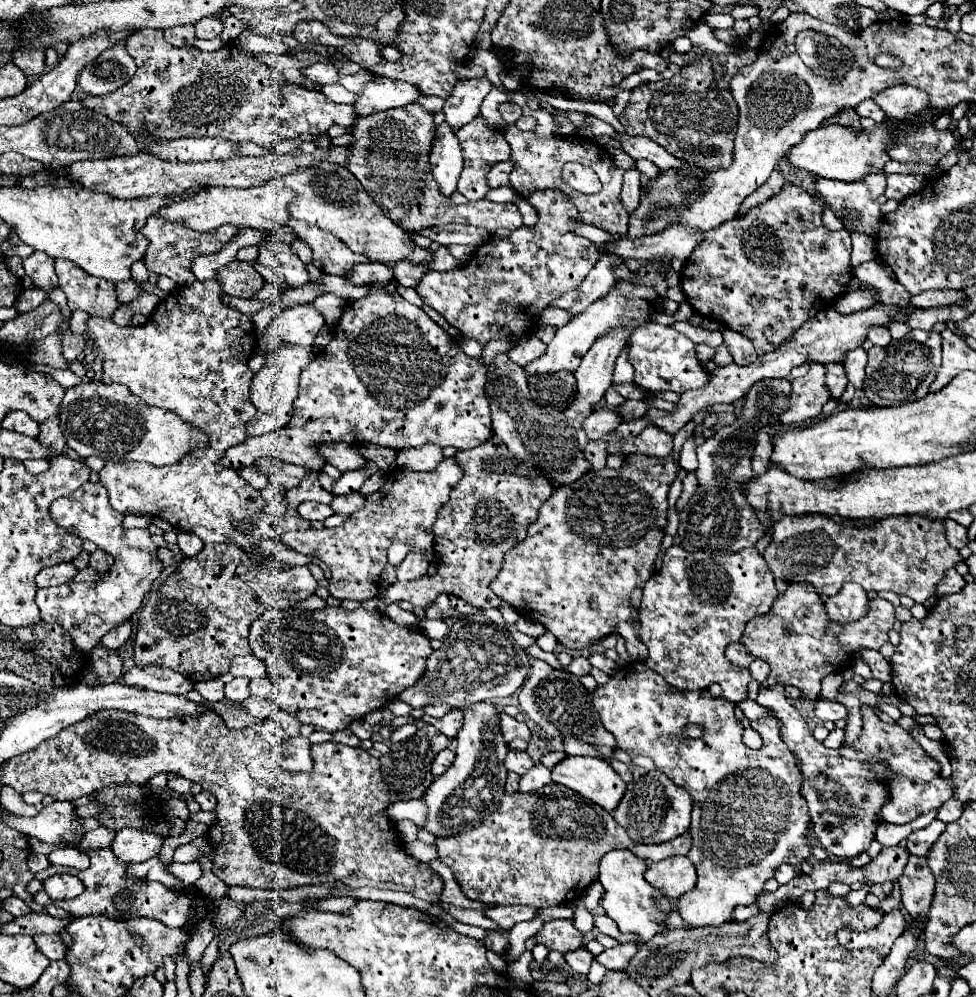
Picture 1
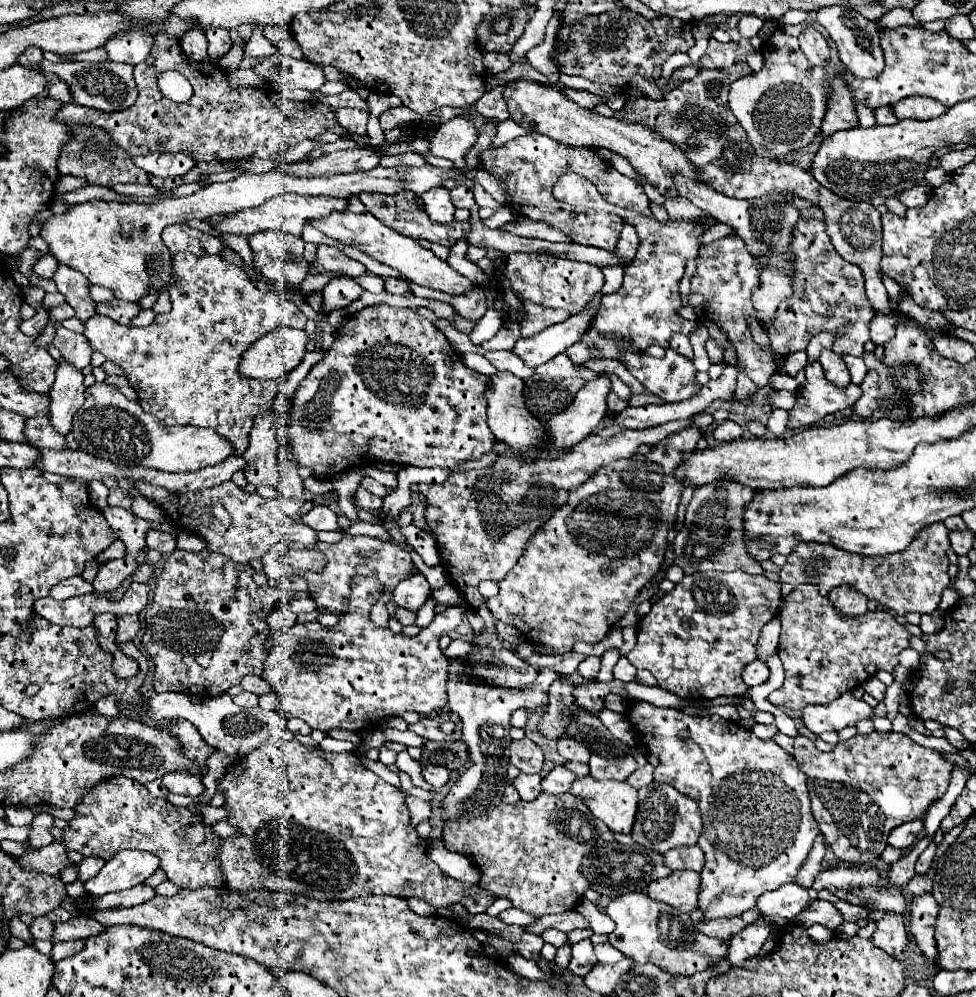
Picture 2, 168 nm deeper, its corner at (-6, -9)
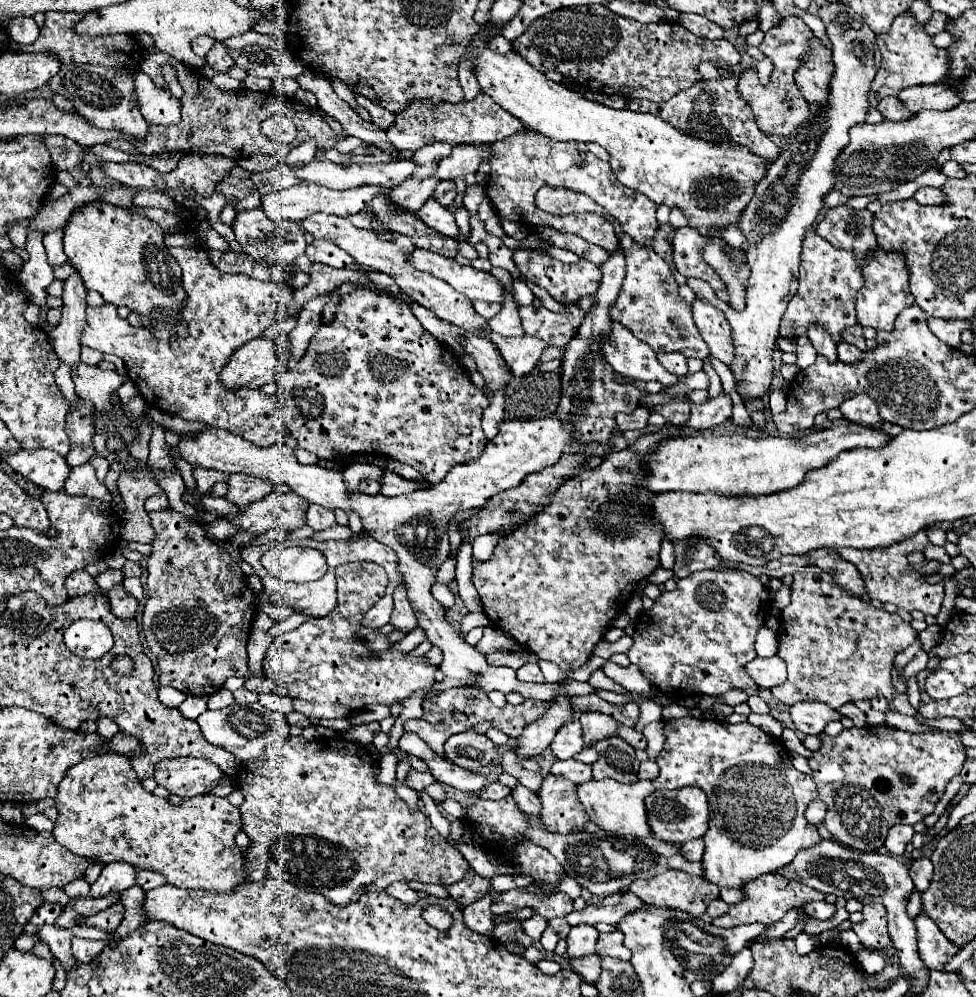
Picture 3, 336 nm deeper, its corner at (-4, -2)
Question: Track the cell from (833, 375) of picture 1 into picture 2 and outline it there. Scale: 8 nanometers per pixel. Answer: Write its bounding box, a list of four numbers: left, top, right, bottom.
[818,351,850,387]

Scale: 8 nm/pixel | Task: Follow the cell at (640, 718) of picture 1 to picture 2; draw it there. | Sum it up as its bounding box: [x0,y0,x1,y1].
[626,701,820,919]

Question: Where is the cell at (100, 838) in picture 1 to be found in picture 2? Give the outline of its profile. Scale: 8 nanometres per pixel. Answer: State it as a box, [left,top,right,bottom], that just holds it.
[80,857,106,881]

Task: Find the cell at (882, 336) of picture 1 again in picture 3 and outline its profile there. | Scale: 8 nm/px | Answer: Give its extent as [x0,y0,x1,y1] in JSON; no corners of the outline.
[856,248,914,330]

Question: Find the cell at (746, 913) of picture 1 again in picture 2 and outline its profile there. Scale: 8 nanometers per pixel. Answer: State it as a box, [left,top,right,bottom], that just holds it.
[728,921,772,967]

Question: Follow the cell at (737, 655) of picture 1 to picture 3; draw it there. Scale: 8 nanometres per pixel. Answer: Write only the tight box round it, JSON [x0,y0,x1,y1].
[746,656,786,688]

